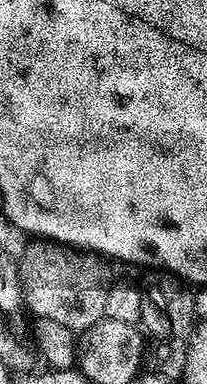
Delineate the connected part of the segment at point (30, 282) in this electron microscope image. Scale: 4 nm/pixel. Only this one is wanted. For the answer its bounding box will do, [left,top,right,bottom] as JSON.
[18,240,113,332]

